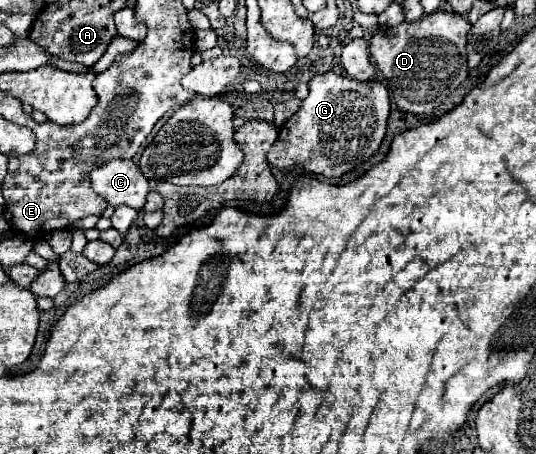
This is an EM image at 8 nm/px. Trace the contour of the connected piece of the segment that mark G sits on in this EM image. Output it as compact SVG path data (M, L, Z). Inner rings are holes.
M326 71L312 79L302 107L280 127L280 137L268 151L268 163L278 169L302 165L308 173L334 179L372 157L380 147L390 113L388 91L380 81L356 81Z

